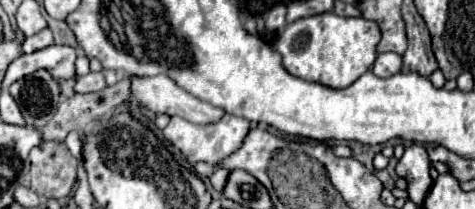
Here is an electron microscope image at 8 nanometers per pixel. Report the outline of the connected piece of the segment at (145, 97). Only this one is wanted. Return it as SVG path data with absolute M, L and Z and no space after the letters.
M130 77L132 99L152 113L178 115L196 125L210 125L224 117L224 109L214 107L182 87L178 87L170 77Z

